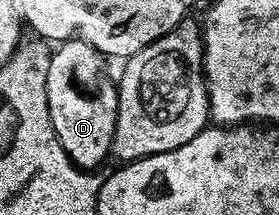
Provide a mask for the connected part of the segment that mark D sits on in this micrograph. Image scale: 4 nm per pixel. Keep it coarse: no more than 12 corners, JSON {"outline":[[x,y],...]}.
{"outline":[[81,39],[50,54],[46,105],[70,161],[112,153],[118,87]]}

